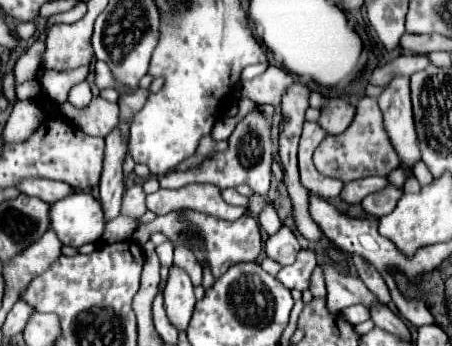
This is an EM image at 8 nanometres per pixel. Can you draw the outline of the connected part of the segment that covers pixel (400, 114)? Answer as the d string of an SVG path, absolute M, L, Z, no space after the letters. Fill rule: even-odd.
M394 77L378 97L378 105L384 113L384 129L400 165L412 169L420 161L420 149L416 141L408 83L408 77Z

